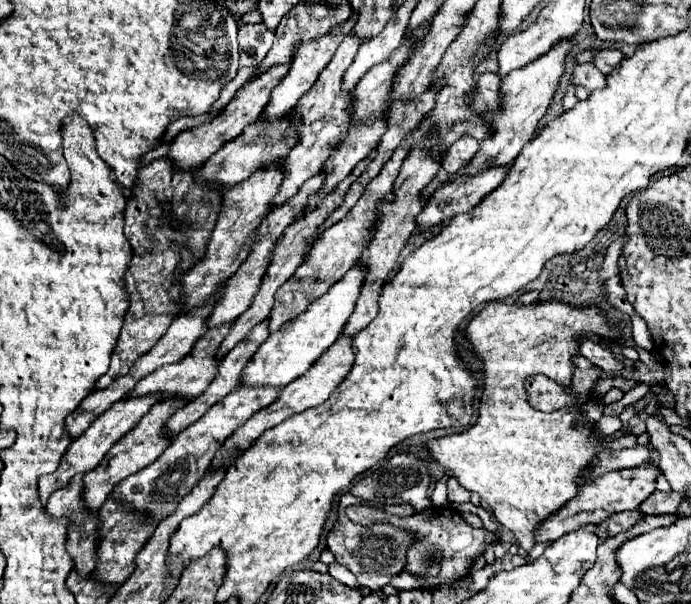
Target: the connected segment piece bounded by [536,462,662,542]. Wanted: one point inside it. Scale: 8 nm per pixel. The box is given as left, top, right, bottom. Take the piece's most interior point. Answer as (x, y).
(626, 489)

